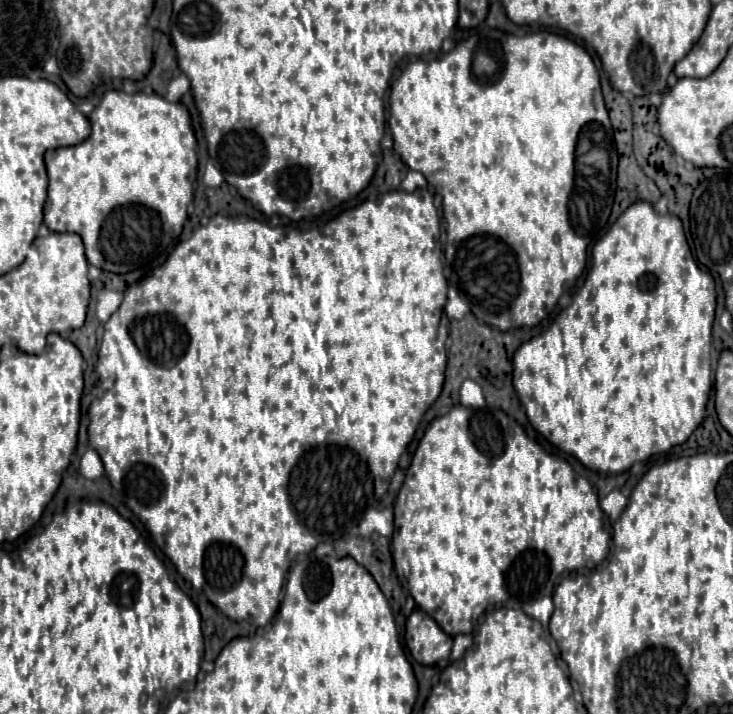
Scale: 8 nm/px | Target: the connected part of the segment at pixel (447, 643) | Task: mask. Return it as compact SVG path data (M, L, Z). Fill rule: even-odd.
M414 610L406 622L406 646L416 662L436 666L450 658L452 636L444 634L428 614Z

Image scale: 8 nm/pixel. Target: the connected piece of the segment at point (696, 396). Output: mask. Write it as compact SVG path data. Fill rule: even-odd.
M648 202L632 204L608 230L604 238L600 238L592 248L592 268L586 276L584 286L574 294L572 304L562 310L552 326L532 338L530 342L522 344L514 354L514 388L520 402L526 408L526 416L536 432L540 432L550 444L572 454L578 458L586 468L594 472L608 472L608 474L622 474L634 462L644 462L654 454L668 452L670 448L684 444L690 434L702 424L706 414L706 404L712 390L712 322L714 322L714 308L716 308L716 286L714 278L708 272L702 272L690 252L690 246L684 236L684 228L678 216L674 214L656 214Z

